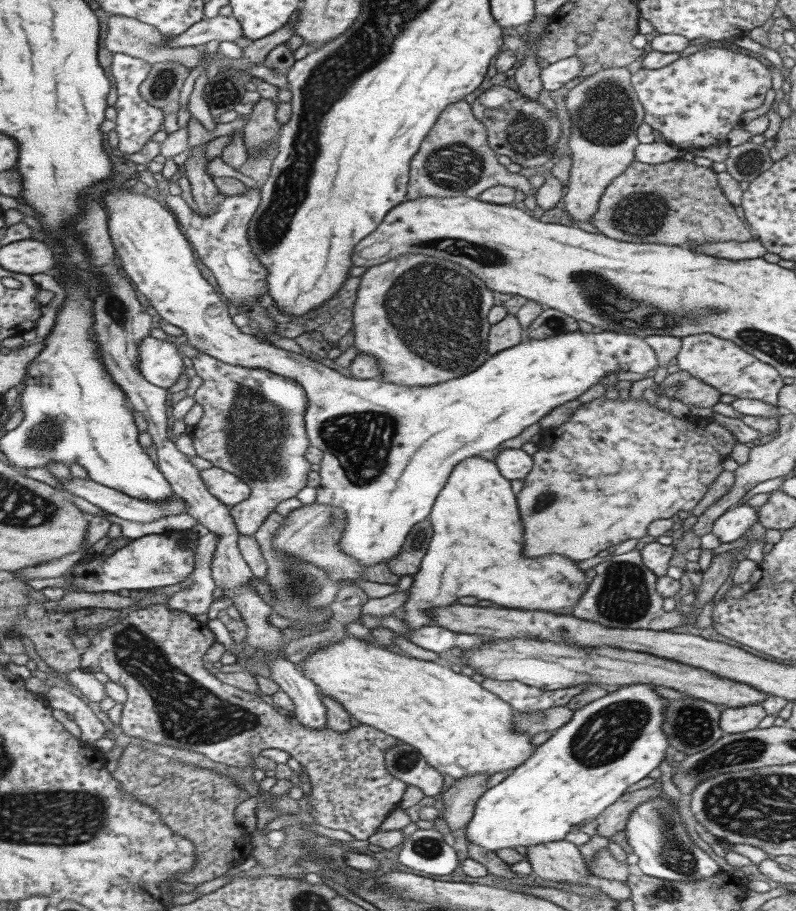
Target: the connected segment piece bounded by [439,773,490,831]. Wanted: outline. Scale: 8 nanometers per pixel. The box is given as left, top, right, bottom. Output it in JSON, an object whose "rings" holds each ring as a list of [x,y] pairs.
{"rings":[[[476,773],[456,779],[454,784],[440,795],[443,802],[443,818],[451,831],[466,827],[474,814],[478,798],[490,788],[488,773]]]}

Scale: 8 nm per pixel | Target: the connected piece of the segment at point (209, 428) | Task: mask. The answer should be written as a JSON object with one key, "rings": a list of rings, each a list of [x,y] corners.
{"rings":[[[187,342],[177,346],[177,350],[192,359],[194,370],[203,380],[193,396],[195,402],[201,404],[204,410],[204,415],[191,432],[196,455],[212,462],[214,467],[232,472],[250,486],[249,497],[231,507],[229,512],[239,534],[252,536],[277,504],[296,496],[308,486],[308,472],[312,470],[312,463],[305,457],[310,445],[304,420],[308,406],[306,392],[301,384],[292,378],[278,376],[264,368],[242,368],[226,364],[187,346]]]}

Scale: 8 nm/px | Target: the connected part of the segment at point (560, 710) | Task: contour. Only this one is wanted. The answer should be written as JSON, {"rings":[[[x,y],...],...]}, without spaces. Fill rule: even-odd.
{"rings":[[[556,705],[540,711],[516,712],[512,730],[536,736],[540,732],[553,732],[562,728],[572,718],[573,711],[567,705]]]}

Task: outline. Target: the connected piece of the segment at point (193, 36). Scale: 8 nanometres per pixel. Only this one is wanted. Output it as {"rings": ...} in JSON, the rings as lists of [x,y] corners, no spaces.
{"rings":[[[231,15],[215,16],[211,19],[203,18],[194,23],[186,32],[170,39],[170,48],[184,48],[184,46],[203,46],[210,40],[234,42],[242,36],[239,22]]]}

